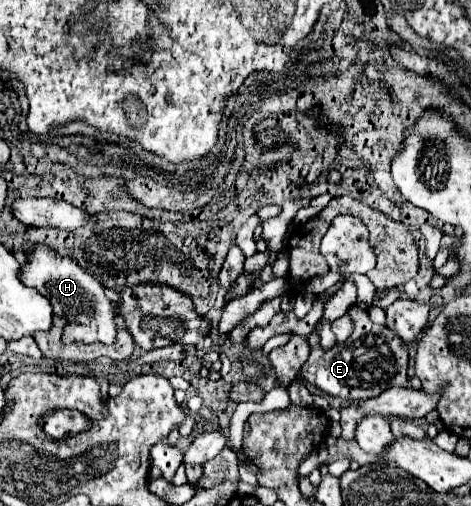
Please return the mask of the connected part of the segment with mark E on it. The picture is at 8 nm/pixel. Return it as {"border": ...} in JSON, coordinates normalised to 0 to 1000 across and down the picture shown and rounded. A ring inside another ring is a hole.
{"border":[[[745,607],[741,626],[754,638],[749,658],[737,674],[707,682],[703,690],[686,690],[677,678],[677,662],[665,654],[652,674],[660,686],[660,702],[652,717],[639,725],[635,745],[652,757],[686,773],[690,781],[724,785],[732,792],[775,792],[800,785],[809,773],[826,765],[864,765],[864,690],[851,678],[847,662],[834,662],[813,642],[796,642],[779,615],[766,607]]]}

